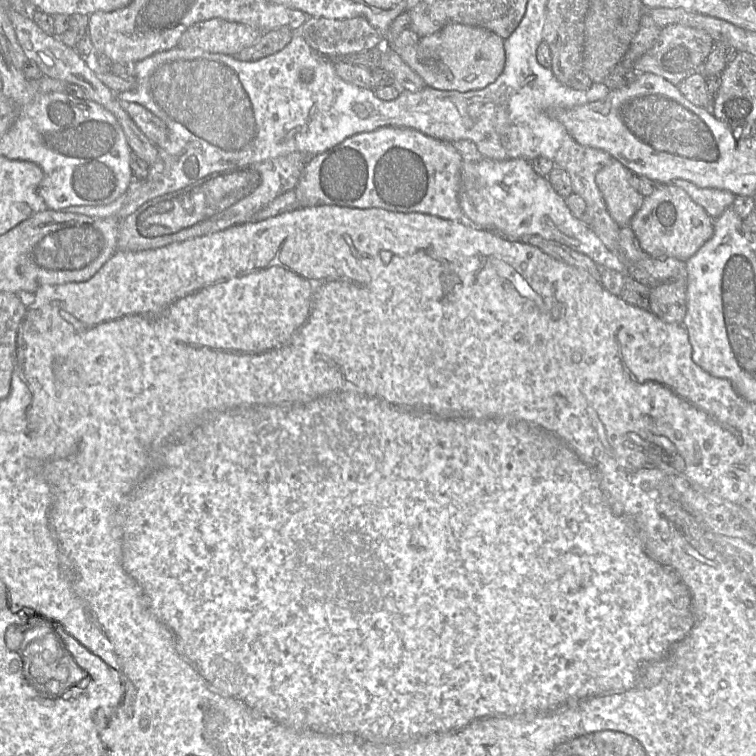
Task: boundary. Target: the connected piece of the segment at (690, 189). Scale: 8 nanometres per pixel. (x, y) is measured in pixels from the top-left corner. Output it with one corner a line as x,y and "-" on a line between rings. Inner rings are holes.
675,179
671,183
683,189
713,219
718,218
726,209
730,208
736,198
736,195
729,191
716,188
699,188
687,180

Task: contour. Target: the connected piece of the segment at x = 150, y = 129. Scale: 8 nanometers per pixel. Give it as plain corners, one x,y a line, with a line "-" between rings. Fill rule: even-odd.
127,103
124,109
142,133
158,148
168,140
168,129
164,121
154,115
144,106
137,103

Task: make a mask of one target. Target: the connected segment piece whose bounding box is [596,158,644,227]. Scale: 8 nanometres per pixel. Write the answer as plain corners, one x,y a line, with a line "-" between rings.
614,158
596,175
596,184
607,210
620,227
630,225
632,217
644,200
644,196
631,185
633,176
629,169

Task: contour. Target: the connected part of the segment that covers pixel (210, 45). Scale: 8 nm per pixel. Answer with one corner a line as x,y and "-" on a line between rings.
212,18
189,27
177,47
234,56
252,46
261,35
262,32
249,25

